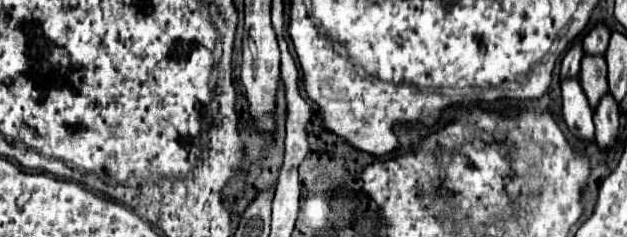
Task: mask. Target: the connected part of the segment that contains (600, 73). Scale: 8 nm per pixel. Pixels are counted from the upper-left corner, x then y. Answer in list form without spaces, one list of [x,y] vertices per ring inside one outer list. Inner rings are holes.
[[[584,56],[582,70],[580,70],[580,86],[590,102],[590,108],[596,110],[600,98],[608,94],[608,80],[606,80],[606,62],[602,56]]]

